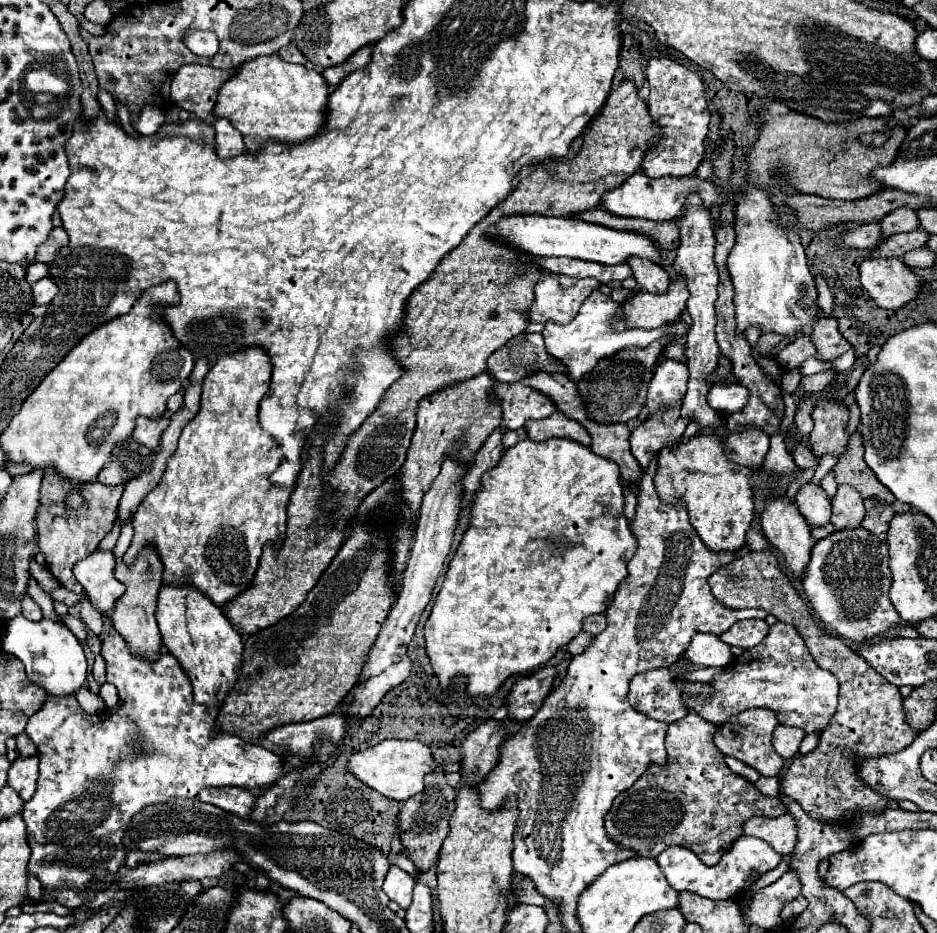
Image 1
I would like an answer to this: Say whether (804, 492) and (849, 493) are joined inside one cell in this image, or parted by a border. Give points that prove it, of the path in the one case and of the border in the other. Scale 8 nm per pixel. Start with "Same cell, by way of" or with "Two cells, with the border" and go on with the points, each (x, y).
Two cells, with the border (810, 528), (827, 526), (827, 523), (829, 523), (832, 515), (832, 505), (830, 498)

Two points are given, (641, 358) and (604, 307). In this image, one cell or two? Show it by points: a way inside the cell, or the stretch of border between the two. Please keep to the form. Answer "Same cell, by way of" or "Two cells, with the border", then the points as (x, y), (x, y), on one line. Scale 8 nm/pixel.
Two cells, with the border (607, 358), (611, 358), (622, 350), (642, 348), (649, 346), (651, 343), (663, 341)

